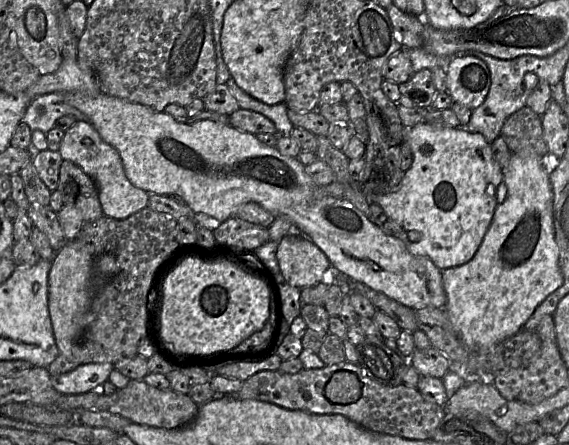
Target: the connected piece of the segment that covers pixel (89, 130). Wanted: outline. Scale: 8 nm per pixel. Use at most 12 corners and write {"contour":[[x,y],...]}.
{"contour":[[90,122],[66,130],[58,152],[93,180],[105,216],[148,206],[119,152]]}

